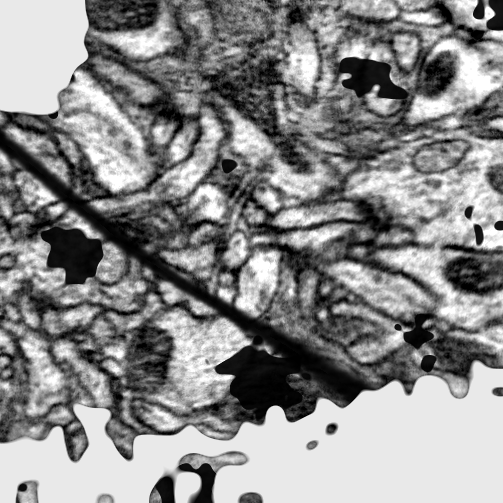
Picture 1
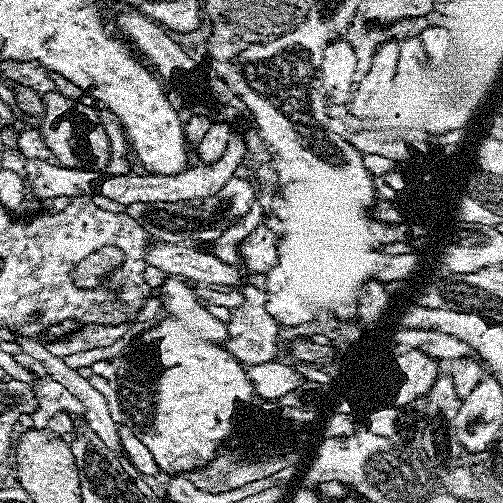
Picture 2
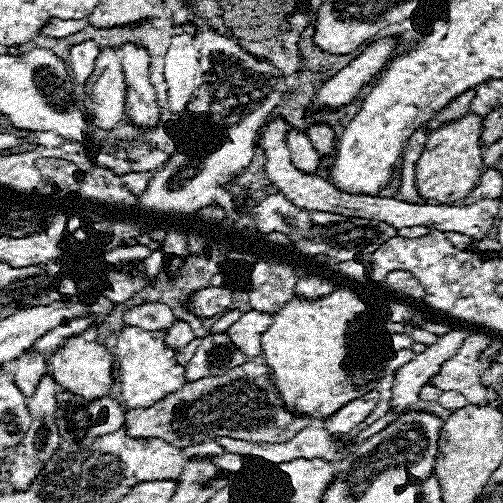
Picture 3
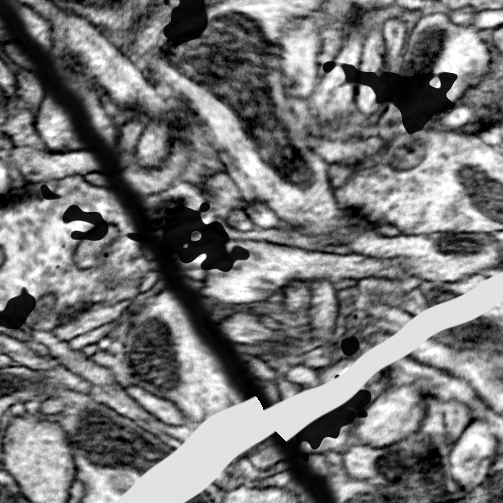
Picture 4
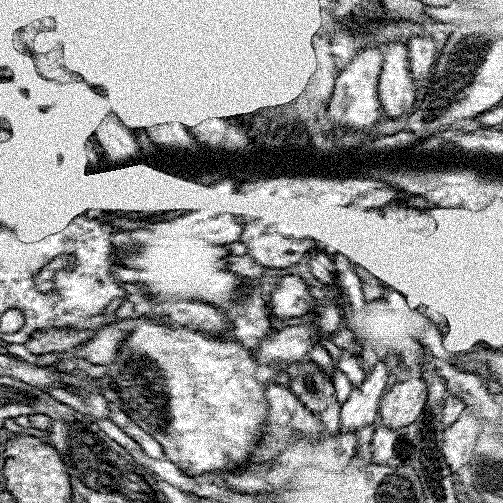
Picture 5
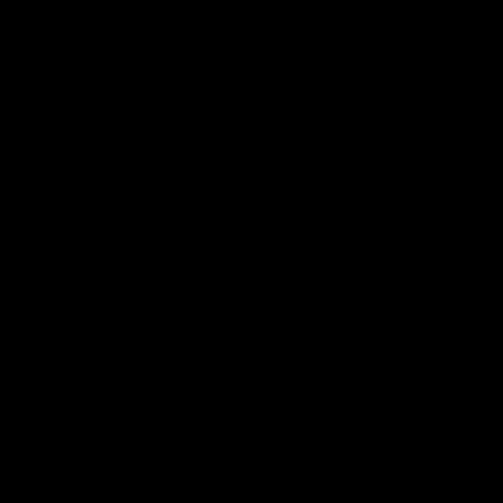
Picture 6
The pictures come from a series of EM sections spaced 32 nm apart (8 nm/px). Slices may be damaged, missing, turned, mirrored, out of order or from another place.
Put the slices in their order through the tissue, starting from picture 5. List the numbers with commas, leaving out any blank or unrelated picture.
5, 4, 2, 3, 1

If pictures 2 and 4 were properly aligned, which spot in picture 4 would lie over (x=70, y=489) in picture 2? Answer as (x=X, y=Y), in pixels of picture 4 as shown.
(x=61, y=464)

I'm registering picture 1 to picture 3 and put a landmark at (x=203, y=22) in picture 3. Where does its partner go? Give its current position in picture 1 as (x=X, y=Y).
(x=284, y=28)

